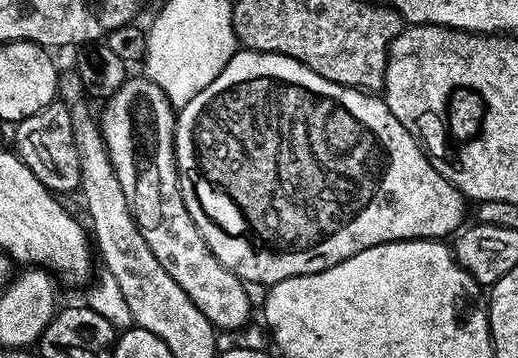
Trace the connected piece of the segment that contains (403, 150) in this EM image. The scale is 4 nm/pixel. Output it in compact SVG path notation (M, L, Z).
M237 50L226 69L222 69L222 73L218 73L218 77L214 77L214 81L210 81L210 85L206 85L206 89L198 93L198 97L194 97L185 107L179 108L176 117L175 150L176 172L180 175L180 192L186 205L186 213L190 213L210 253L248 285L271 285L278 281L286 281L290 277L322 273L362 253L362 249L370 249L379 243L399 243L401 239L440 241L448 237L444 235L451 236L459 232L465 222L463 219L466 200L460 190L450 181L443 179L438 169L434 169L431 159L424 154L423 147L404 128L402 121L398 121L398 117L390 113L379 94L358 91L353 87L338 85L334 81L326 81L326 77L318 77L314 69L285 55Z

